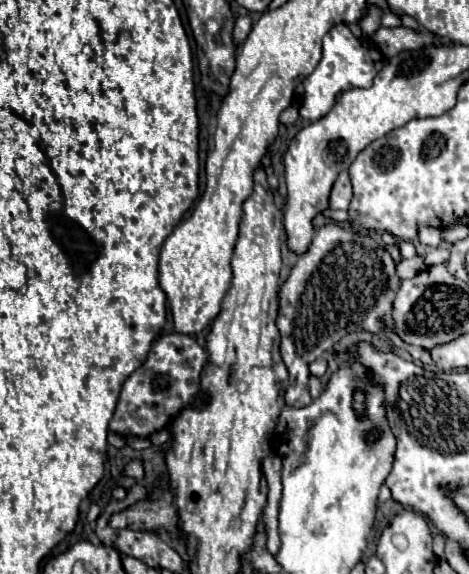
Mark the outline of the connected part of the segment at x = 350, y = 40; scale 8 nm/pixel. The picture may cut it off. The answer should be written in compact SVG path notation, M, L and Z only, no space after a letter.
M336 24L324 36L324 50L322 50L320 64L304 80L304 104L300 106L300 116L308 122L320 120L324 114L328 114L328 110L332 110L332 106L336 104L336 98L342 92L350 88L372 86L374 76L380 72L380 64L382 64L382 54L378 50L366 50L346 24Z

